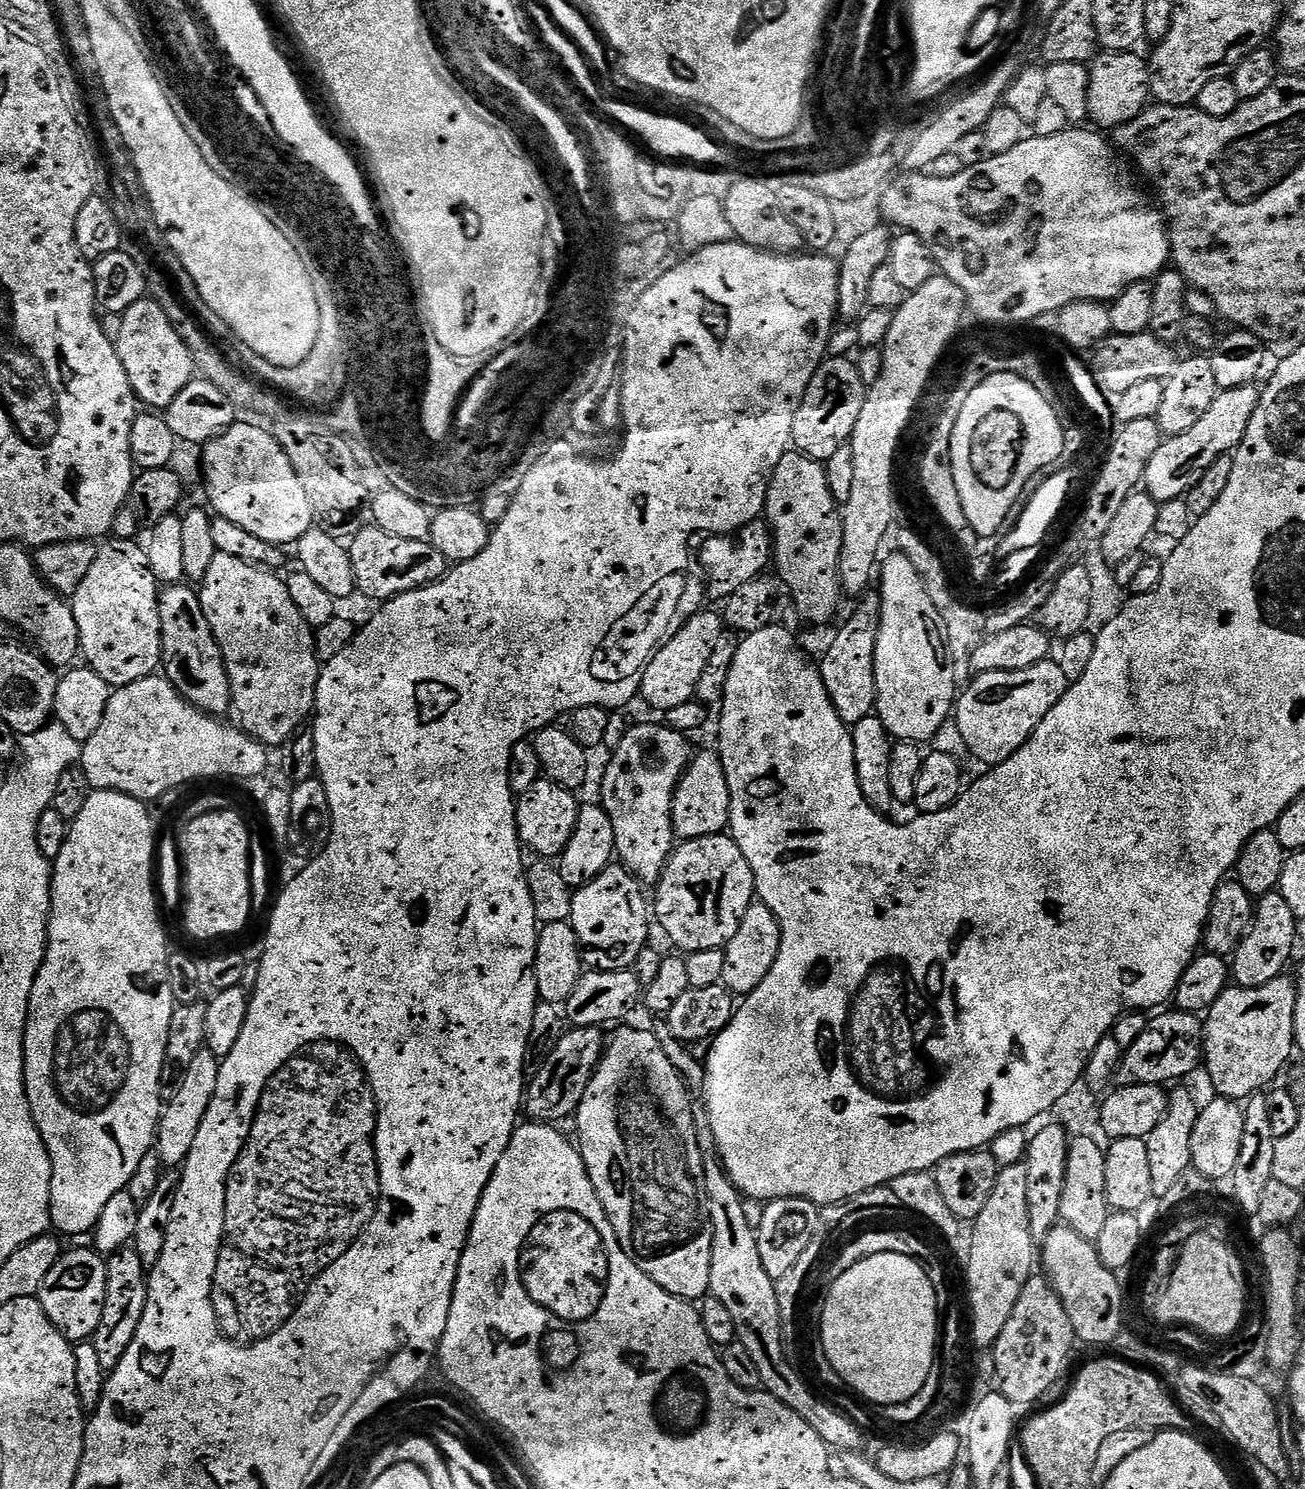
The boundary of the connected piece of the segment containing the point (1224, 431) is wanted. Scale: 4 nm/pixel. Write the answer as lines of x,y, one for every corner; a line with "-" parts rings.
1255,387
1230,388
1219,393
1210,410
1207,410
1194,428
1169,436
1158,446
1154,458
1144,467
1143,487
1153,500
1179,500
1187,497
1188,491
1214,466
1220,456
1227,456
1242,442
1246,434
1246,426
1250,426
1250,418
1260,401
1260,392

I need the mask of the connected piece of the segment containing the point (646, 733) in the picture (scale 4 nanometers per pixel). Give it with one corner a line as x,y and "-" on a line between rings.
663,722
657,724
636,724
633,723
628,729
626,738
622,738
622,742
611,753
612,761
608,764
608,773
604,776
604,797
602,803
606,811
610,814
610,822
614,822
614,838
616,839
616,856
619,863
623,864
641,885
655,886
660,883
660,875
663,874
665,866
668,864
668,857
672,854
674,847
674,833
672,830
672,803
674,802
674,794
676,787
679,786
680,780
684,776
684,769
687,768
689,760
692,759
694,752
693,749
688,749
689,737
682,732
676,732
668,727

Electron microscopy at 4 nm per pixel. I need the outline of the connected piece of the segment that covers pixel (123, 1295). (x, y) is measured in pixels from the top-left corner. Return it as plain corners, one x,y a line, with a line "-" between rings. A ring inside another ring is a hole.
135,1247
119,1248
107,1257
108,1277
106,1278
106,1307
102,1310
102,1322
98,1322
96,1335
91,1344
98,1350
98,1360
105,1366
115,1366
130,1350
130,1342
134,1342
134,1334
142,1322
142,1314
148,1301
149,1269
145,1268
142,1258

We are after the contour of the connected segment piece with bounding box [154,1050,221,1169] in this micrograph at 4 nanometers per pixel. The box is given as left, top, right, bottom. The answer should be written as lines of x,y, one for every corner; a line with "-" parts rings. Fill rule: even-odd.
207,1050
199,1052
194,1057
194,1062
190,1062
190,1066
181,1076
178,1090
171,1093
163,1105
154,1148
160,1152
162,1164
169,1169
170,1167
179,1169
183,1165
194,1146
194,1138
198,1138
198,1126
202,1126
206,1110
210,1110
210,1102
218,1090
220,1061
221,1057
215,1056
213,1052

